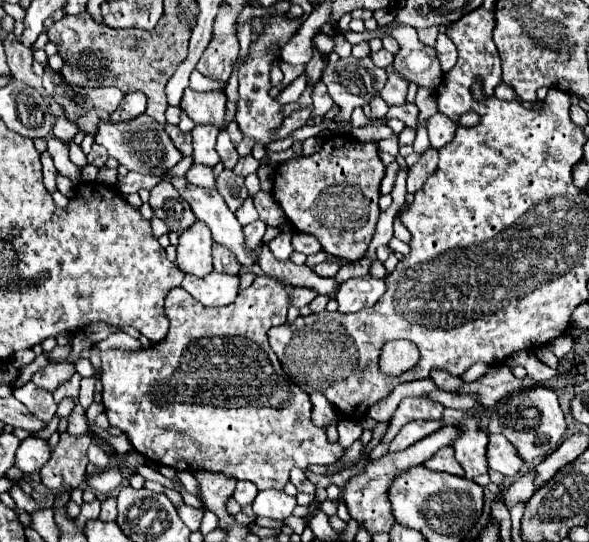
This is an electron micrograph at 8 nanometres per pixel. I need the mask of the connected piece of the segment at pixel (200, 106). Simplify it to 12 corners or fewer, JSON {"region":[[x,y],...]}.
{"region":[[187,88],[181,110],[195,124],[223,130],[223,90]]}

